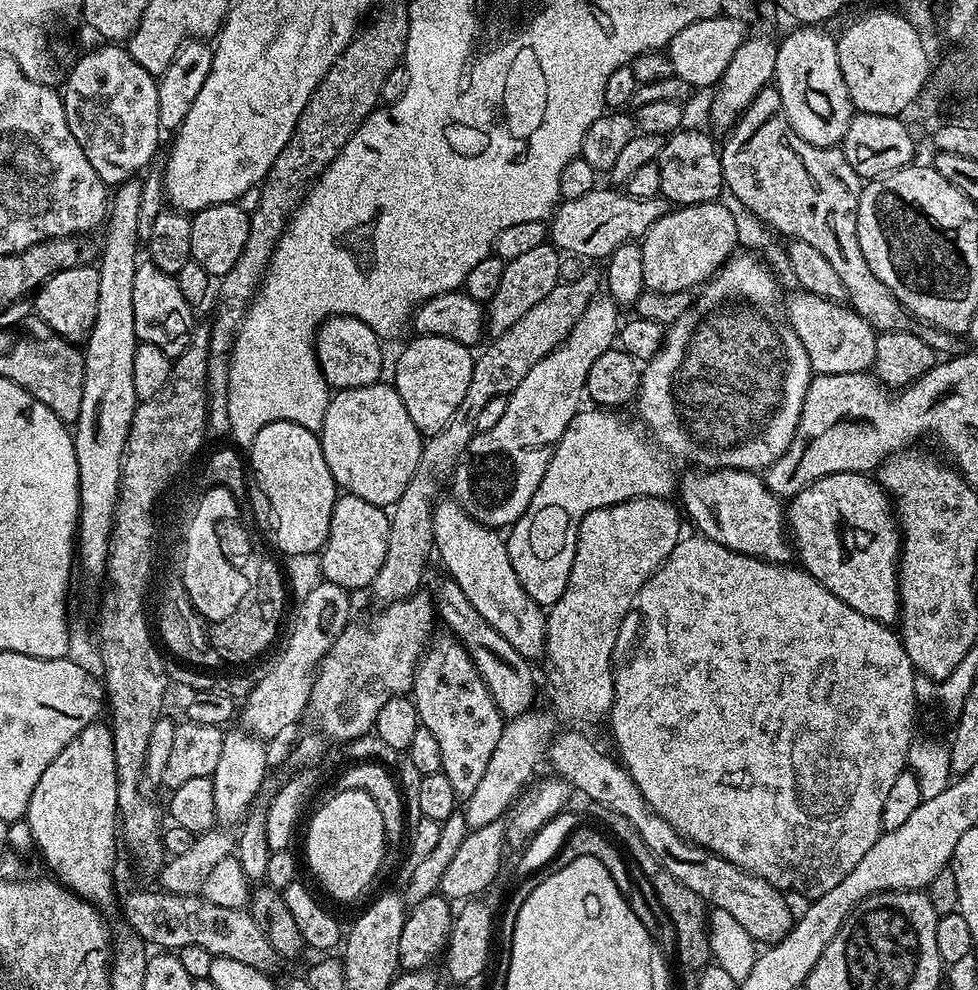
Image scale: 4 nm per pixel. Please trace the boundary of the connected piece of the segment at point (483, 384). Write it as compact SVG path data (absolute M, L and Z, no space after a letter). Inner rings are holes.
M580 276L577 280L565 279L556 284L538 306L526 310L510 330L499 333L488 345L483 345L484 353L475 357L472 366L470 387L462 398L458 410L450 417L450 422L438 430L438 434L424 440L424 449L418 458L418 470L414 470L414 478L410 478L410 486L402 490L402 498L398 498L390 512L388 525L388 545L386 558L382 561L382 570L374 578L370 592L380 599L381 605L392 604L396 600L405 600L407 596L417 595L419 586L425 579L424 566L428 555L433 555L432 542L432 510L437 503L436 491L440 488L440 480L447 481L456 470L460 456L476 437L478 413L484 409L490 398L507 396L530 374L533 366L538 366L546 354L550 354L574 330L574 322L582 318L582 310L597 295L596 280L592 276Z

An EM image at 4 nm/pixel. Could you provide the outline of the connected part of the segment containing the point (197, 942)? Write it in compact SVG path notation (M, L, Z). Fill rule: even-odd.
M155 890L156 892L132 892L124 900L124 916L128 919L127 927L131 931L135 932L141 940L144 941L145 945L152 946L157 944L155 947L160 950L179 950L186 946L202 946L202 950L206 950L209 954L214 956L221 956L222 958L235 958L238 962L246 962L246 966L254 966L260 972L271 973L272 967L278 963L278 957L274 946L270 946L270 942L266 942L266 934L262 934L262 930L258 930L258 922L254 922L251 911L245 910L244 908L223 908L217 904L206 902L205 897L200 894L193 894L191 896L174 896L170 892L163 890Z

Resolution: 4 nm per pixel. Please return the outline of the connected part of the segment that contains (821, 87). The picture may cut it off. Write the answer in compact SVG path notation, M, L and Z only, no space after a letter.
M796 26L793 29L793 32L784 41L781 39L776 46L774 86L782 98L786 118L792 129L802 138L806 138L806 142L823 148L839 145L850 126L854 109L850 94L846 90L846 78L842 76L842 66L838 64L836 36L823 32L825 29L820 26Z

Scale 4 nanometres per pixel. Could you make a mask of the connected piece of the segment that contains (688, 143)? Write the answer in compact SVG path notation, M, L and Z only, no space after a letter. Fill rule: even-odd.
M681 127L679 132L667 137L659 156L655 159L662 182L660 196L672 206L710 204L719 197L716 196L719 192L725 191L717 141L715 144L706 133L688 127Z

